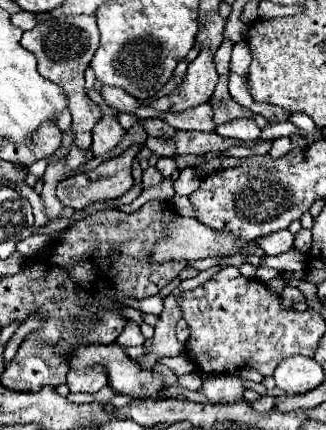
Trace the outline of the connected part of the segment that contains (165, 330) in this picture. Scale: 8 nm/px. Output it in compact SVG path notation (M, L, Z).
M176 294L164 298L164 312L160 314L158 324L154 326L152 344L150 344L146 356L136 358L136 364L144 370L152 370L154 364L158 364L162 358L180 356L184 352L184 344L180 344L174 334L176 322L182 318L182 310L178 308L176 298L178 298Z

